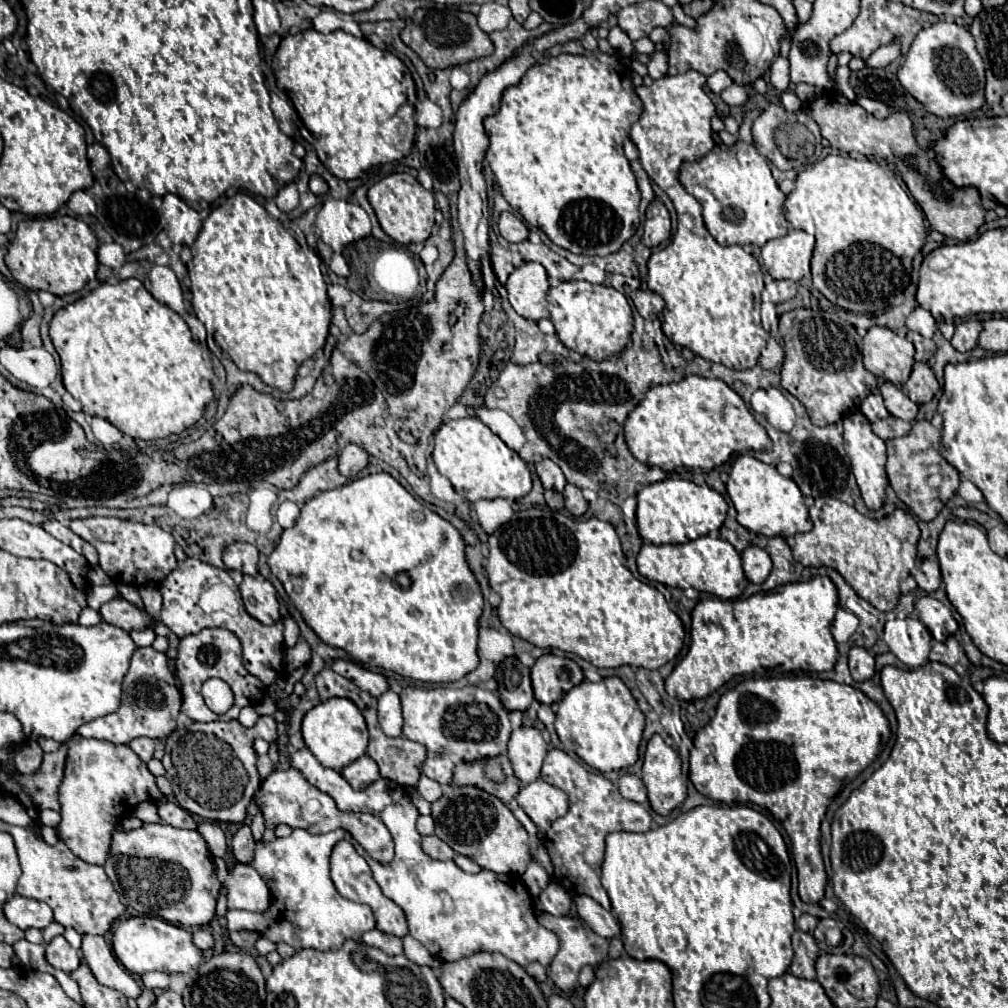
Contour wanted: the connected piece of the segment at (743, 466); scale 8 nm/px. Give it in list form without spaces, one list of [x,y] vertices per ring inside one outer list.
[[[740,455],[732,463],[726,491],[734,509],[738,511],[738,523],[754,533],[762,533],[766,537],[790,537],[802,531],[810,531],[813,527],[805,497],[800,493],[798,485],[792,479],[782,477],[774,465],[766,465],[752,455]]]

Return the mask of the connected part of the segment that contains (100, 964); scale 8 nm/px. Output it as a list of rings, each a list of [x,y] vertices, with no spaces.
[[[84,935],[82,953],[84,953],[84,959],[90,965],[94,977],[98,977],[98,981],[102,985],[112,987],[112,989],[116,989],[122,995],[132,997],[132,999],[136,999],[142,993],[142,989],[134,981],[134,977],[114,957],[114,953],[106,945],[104,937],[100,937],[100,935]]]

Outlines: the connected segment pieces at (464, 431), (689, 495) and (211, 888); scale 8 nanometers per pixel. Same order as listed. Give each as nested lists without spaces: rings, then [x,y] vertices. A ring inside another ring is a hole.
[[[450,419],[442,423],[434,435],[434,463],[438,471],[450,479],[456,493],[466,501],[478,499],[520,499],[530,493],[532,479],[526,463],[498,435],[494,435],[480,419]]]
[[[668,477],[660,483],[644,485],[638,491],[638,509],[636,509],[636,525],[642,539],[654,545],[666,543],[688,543],[710,531],[720,529],[726,519],[728,503],[720,493],[710,489],[708,485],[696,485],[686,479]]]
[[[146,823],[140,829],[130,833],[116,829],[112,833],[112,847],[110,857],[104,865],[106,875],[114,883],[116,891],[126,899],[130,907],[134,907],[140,915],[162,917],[170,923],[178,923],[184,927],[200,927],[208,925],[216,913],[216,899],[220,891],[220,883],[214,875],[212,855],[206,849],[206,841],[198,831],[176,829],[166,823]]]

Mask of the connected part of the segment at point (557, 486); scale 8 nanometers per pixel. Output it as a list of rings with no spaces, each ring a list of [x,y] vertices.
[[[542,459],[536,463],[536,473],[544,485],[544,489],[554,489],[554,491],[564,491],[564,485],[566,485],[566,479],[564,479],[564,473],[562,469],[550,461],[550,459]]]

